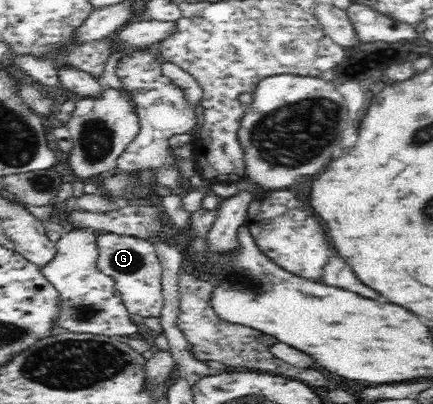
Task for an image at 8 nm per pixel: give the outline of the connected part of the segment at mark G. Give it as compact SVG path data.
M103 232L99 237L97 268L115 281L115 290L130 315L160 317L164 303L162 266L152 242L129 235Z

